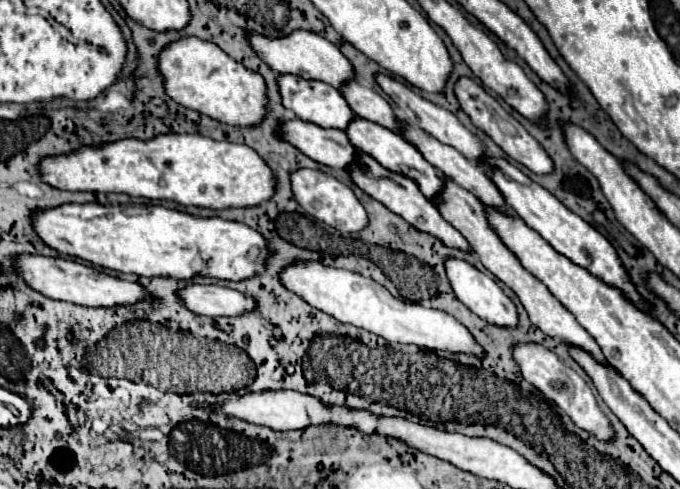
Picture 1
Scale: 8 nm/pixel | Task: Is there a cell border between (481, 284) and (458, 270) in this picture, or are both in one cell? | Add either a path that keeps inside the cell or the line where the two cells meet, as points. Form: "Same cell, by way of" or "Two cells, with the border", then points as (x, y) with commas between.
Same cell, by way of (466, 283)

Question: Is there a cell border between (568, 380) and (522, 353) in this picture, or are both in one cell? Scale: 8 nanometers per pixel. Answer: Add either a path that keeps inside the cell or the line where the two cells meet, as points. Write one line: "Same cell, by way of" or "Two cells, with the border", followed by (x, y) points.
Same cell, by way of (546, 363)

